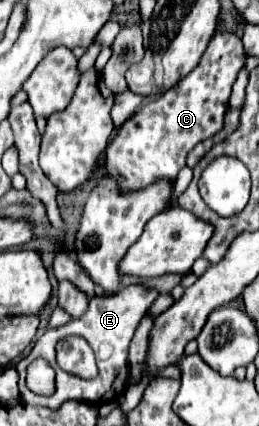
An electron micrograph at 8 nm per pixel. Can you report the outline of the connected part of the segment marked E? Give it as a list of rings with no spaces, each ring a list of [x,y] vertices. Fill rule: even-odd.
[[[132,284],[128,288],[118,290],[116,294],[110,294],[104,298],[102,296],[92,298],[90,308],[86,310],[86,314],[80,320],[70,320],[68,324],[42,334],[38,338],[38,342],[34,344],[34,348],[30,350],[30,354],[16,364],[16,370],[20,376],[18,388],[20,388],[20,396],[24,398],[24,402],[32,404],[32,406],[46,406],[46,408],[56,410],[58,406],[62,406],[68,400],[80,400],[80,402],[90,402],[90,404],[116,400],[126,390],[126,384],[128,384],[128,346],[130,346],[130,340],[134,336],[134,330],[138,328],[138,322],[144,318],[144,314],[148,312],[148,308],[152,306],[152,302],[156,298],[158,298],[158,294],[154,290],[146,290],[144,286]],[[66,336],[82,336],[90,344],[90,348],[96,354],[96,364],[98,364],[98,376],[96,378],[82,380],[78,376],[68,376],[68,372],[60,370],[60,366],[56,364],[56,344],[60,340],[64,340]],[[34,358],[48,360],[50,366],[56,370],[56,392],[54,392],[54,396],[36,396],[26,388],[26,384],[24,384],[26,372],[24,370]]]

